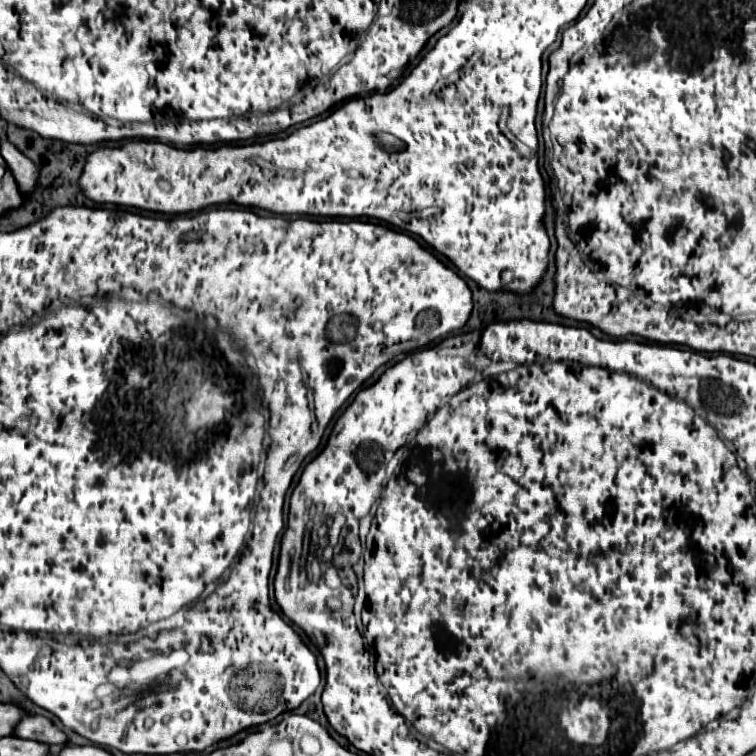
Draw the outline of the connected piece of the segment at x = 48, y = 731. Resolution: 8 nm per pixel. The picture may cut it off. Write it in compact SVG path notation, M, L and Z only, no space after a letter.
M27 715L19 725L15 735L23 737L23 739L33 739L33 741L41 741L41 743L59 743L65 745L69 739L67 735L55 727L47 717L41 715Z

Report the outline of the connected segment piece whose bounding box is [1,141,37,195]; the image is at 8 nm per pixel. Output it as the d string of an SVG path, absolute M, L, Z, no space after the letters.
M9 141L1 143L1 155L7 161L9 169L13 171L13 177L19 183L19 189L25 195L27 195L27 191L33 191L33 187L37 187L37 165L33 165L33 161L29 157L25 157Z

